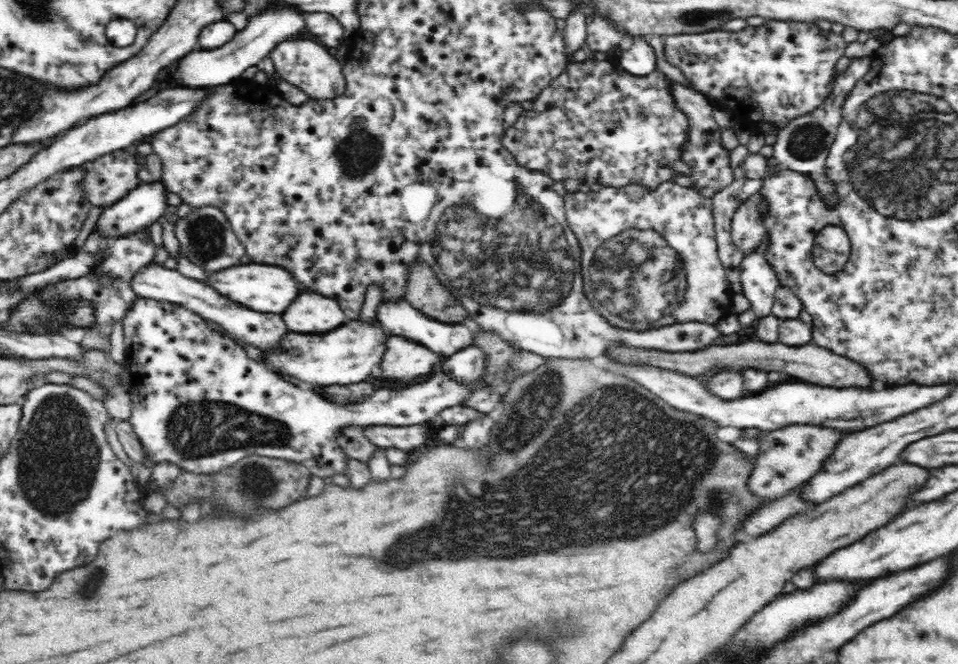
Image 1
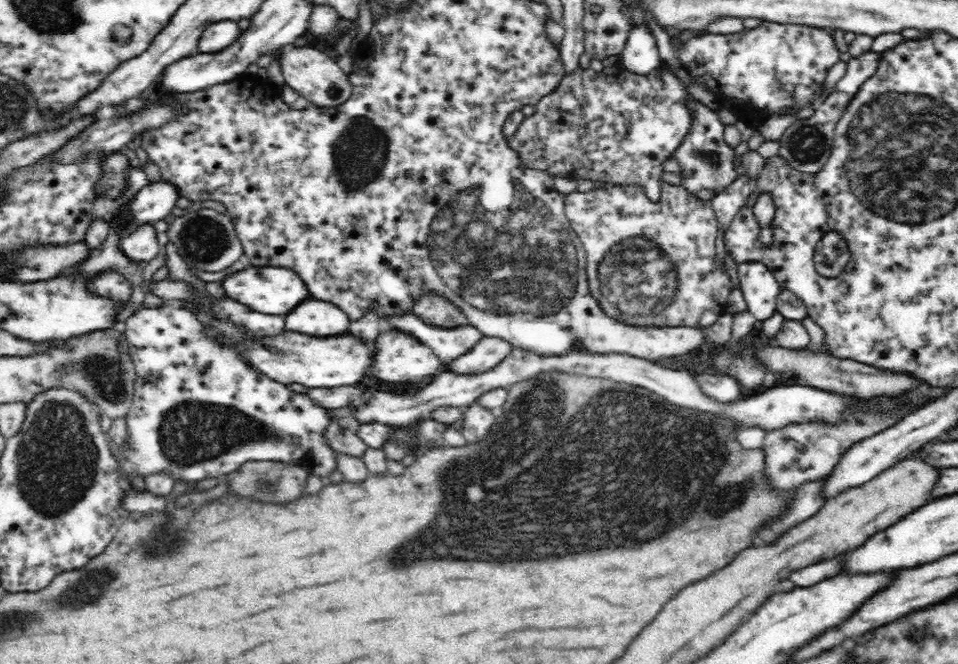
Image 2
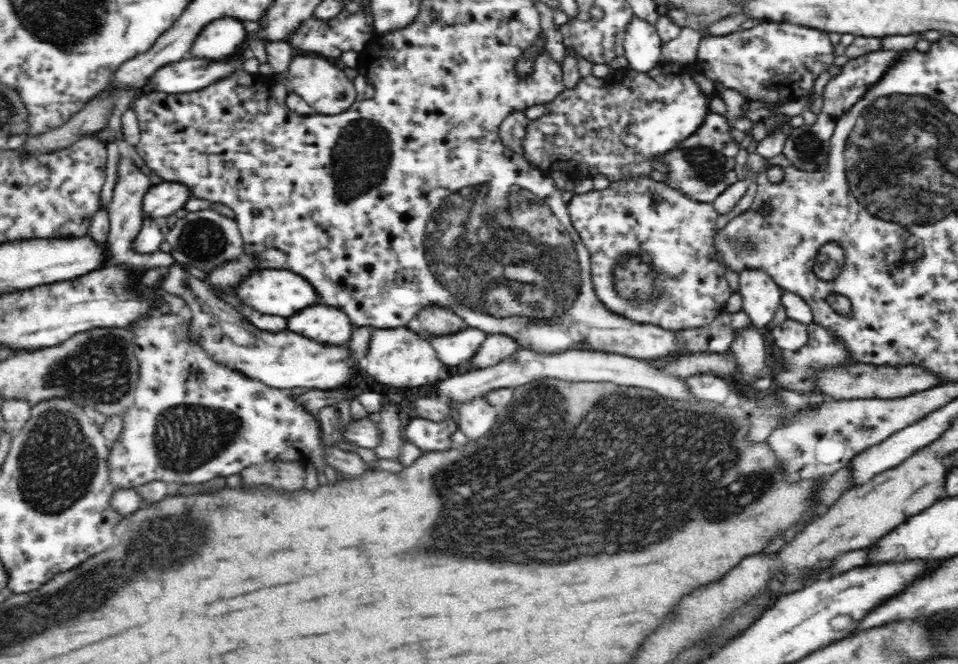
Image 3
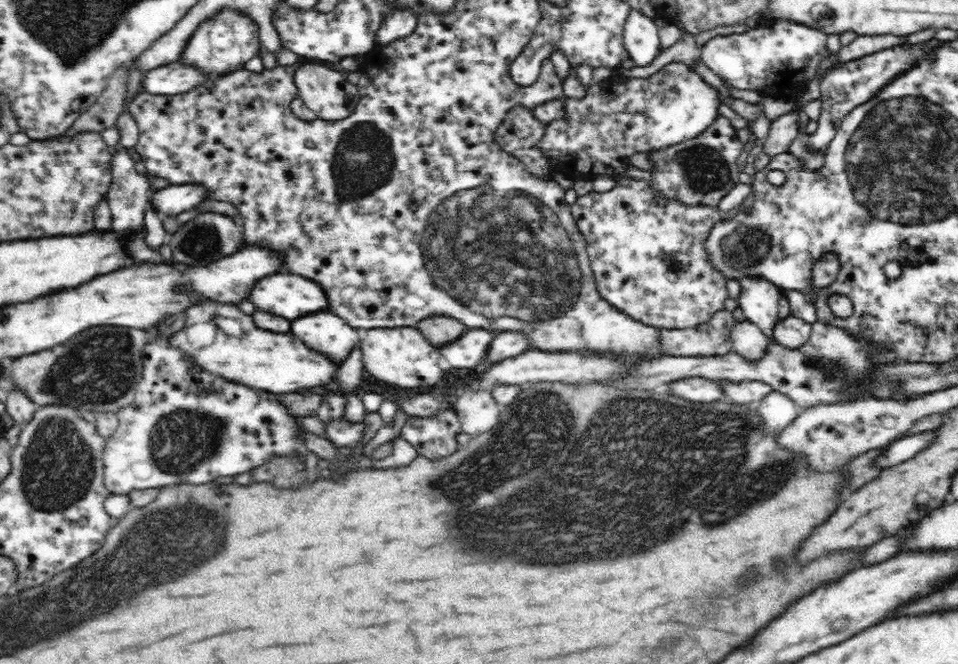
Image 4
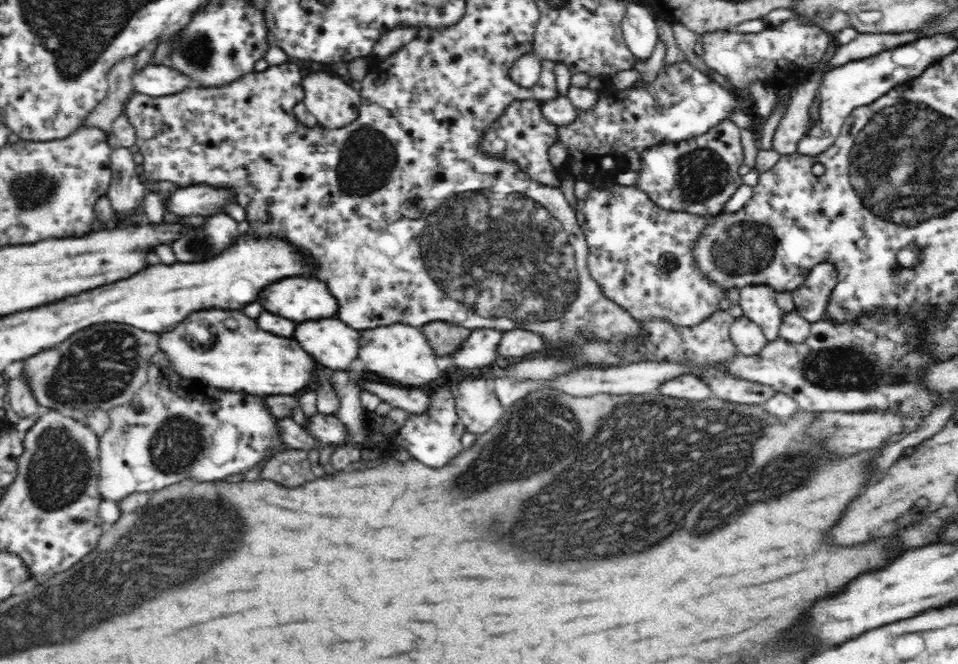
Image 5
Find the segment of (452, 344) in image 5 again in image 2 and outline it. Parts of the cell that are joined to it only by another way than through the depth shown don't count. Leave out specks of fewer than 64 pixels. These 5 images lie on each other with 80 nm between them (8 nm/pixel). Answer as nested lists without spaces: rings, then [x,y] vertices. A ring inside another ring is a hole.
[[[419,292],[418,298],[412,303],[411,311],[422,316],[422,320],[428,324],[444,328],[467,324],[466,314],[458,308],[458,305],[436,292]]]

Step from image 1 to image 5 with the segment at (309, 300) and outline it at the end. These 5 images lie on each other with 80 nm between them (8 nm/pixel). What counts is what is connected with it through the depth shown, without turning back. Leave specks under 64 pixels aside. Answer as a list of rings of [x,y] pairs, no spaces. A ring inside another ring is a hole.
[[[338,318],[304,320],[296,324],[294,336],[329,371],[344,370],[358,357],[360,332]]]

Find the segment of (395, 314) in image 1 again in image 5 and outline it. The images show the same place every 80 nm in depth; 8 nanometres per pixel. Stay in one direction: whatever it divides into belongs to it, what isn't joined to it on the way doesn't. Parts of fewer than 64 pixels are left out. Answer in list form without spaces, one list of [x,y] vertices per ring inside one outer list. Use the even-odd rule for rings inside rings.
[[[472,329],[470,336],[460,344],[460,350],[456,350],[450,360],[456,368],[480,368],[492,364],[498,357],[501,334],[494,329]]]

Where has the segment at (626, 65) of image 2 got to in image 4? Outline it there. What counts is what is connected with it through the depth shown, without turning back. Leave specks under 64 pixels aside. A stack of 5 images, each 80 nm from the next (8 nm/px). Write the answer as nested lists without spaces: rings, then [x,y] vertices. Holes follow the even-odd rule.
[[[632,9],[623,27],[623,45],[627,50],[628,58],[639,66],[650,66],[661,44],[659,41],[658,27],[653,19],[640,14]]]

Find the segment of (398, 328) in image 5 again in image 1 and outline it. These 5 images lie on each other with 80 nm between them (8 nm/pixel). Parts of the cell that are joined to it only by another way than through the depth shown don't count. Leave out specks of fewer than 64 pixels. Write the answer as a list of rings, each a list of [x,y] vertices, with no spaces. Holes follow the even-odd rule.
[[[390,340],[390,352],[386,352],[386,360],[382,360],[379,373],[388,378],[414,380],[432,374],[434,366],[440,364],[444,356],[430,352],[426,346],[408,342],[408,340]]]

